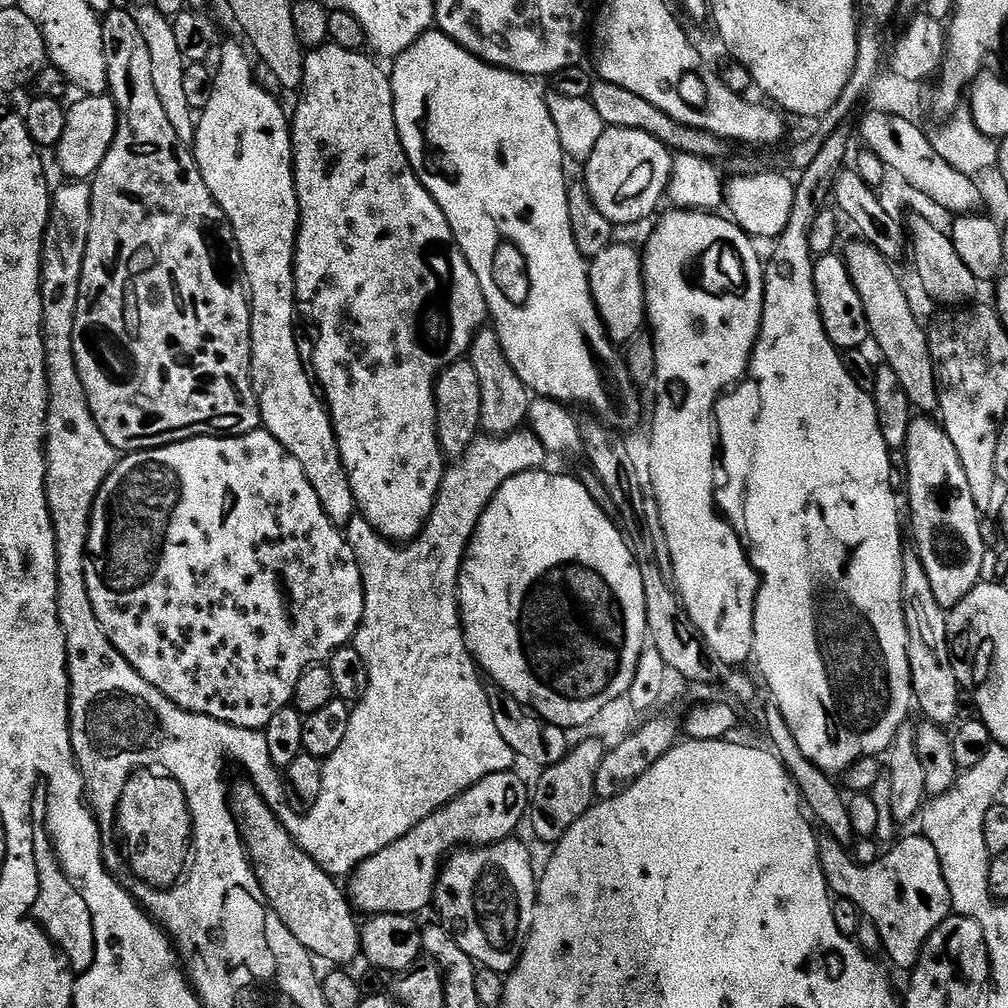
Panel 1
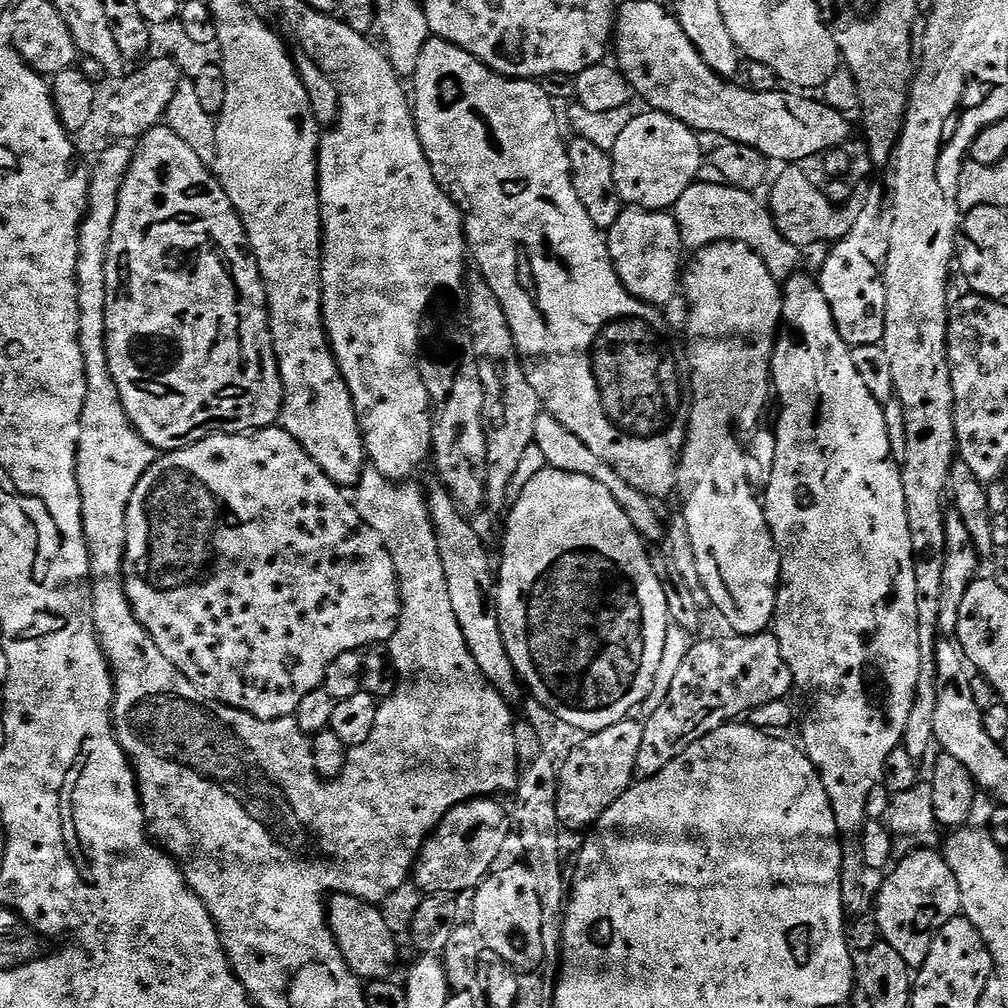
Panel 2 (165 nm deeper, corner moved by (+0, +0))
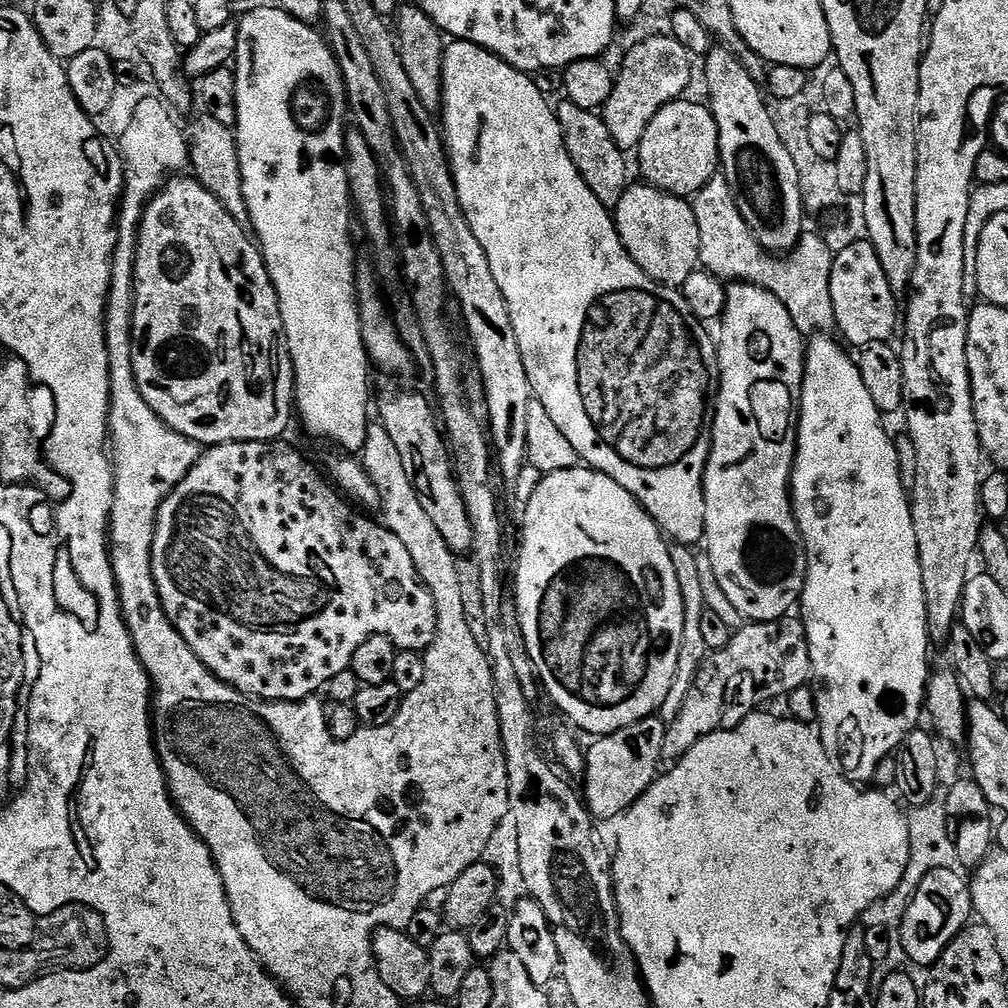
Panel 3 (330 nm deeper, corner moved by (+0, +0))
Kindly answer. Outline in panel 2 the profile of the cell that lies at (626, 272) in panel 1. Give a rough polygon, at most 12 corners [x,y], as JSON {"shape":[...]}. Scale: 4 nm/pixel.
{"shape":[[625,207],[607,229],[629,294],[653,306],[682,284],[679,227],[667,211]]}

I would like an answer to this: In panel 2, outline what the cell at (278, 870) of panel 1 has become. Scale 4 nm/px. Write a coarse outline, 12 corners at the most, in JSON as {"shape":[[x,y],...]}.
{"shape":[[333,895],[328,928],[352,973],[389,979],[396,936],[377,905]]}

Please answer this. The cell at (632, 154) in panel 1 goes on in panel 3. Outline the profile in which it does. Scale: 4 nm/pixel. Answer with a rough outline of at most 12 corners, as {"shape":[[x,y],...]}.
{"shape":[[662,106],[640,139],[640,172],[692,198],[720,168],[711,107]]}

